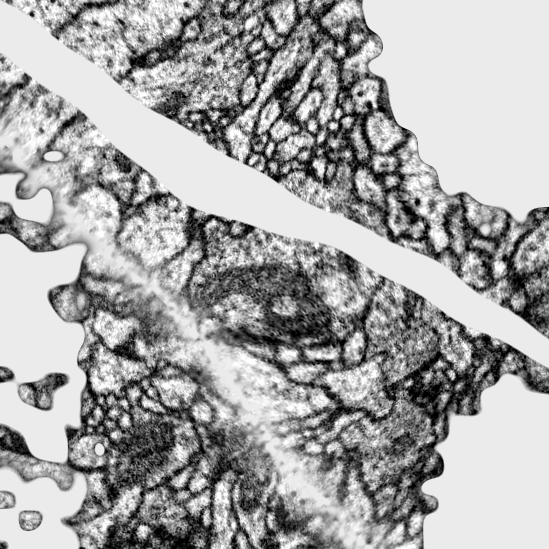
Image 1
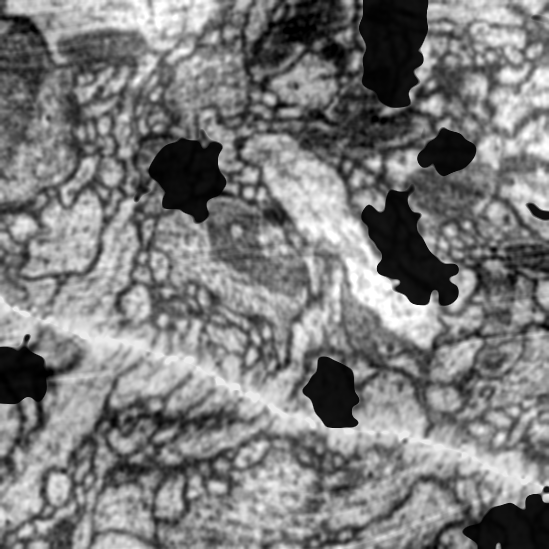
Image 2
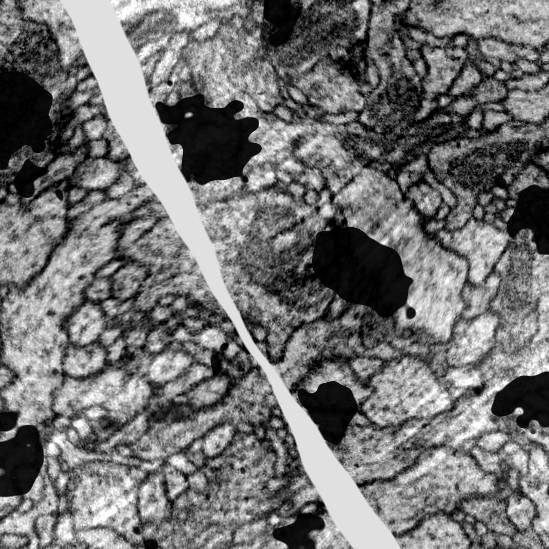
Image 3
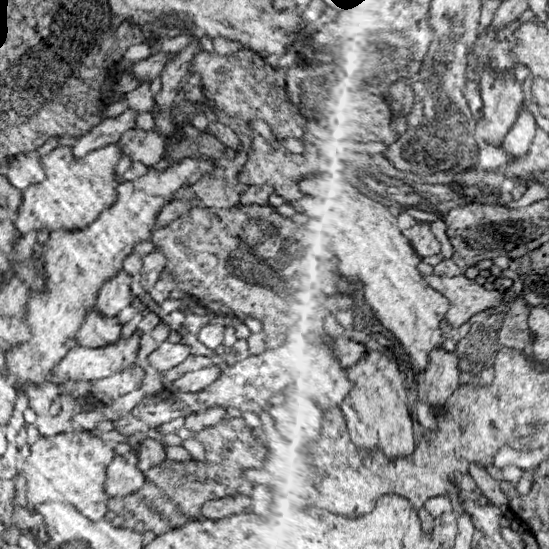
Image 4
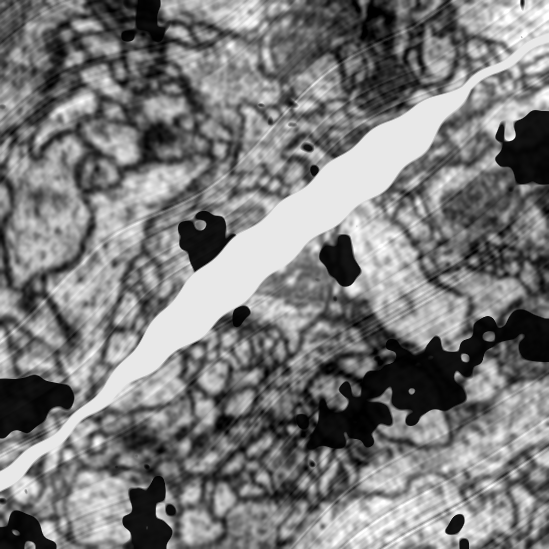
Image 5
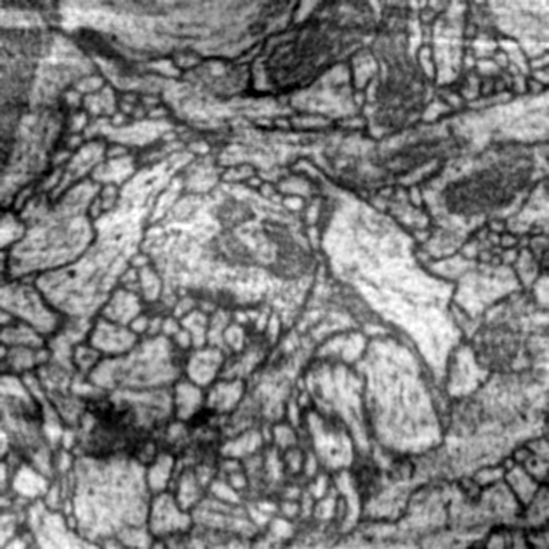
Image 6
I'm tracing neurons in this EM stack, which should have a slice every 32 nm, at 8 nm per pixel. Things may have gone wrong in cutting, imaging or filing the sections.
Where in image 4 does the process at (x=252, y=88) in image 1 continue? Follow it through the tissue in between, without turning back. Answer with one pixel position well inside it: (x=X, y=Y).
(x=200, y=421)

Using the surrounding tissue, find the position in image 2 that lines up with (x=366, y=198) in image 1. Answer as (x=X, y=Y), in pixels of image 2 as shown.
(x=162, y=253)

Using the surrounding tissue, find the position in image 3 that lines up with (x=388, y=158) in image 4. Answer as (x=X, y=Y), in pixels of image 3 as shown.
(x=366, y=122)

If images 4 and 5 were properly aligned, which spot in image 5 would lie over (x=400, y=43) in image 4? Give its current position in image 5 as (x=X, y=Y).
(x=345, y=3)

